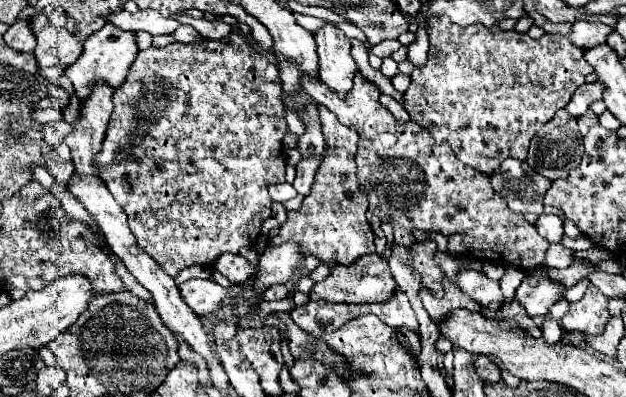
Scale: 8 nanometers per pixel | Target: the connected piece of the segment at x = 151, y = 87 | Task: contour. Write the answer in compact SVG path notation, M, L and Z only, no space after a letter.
M231 31L223 39L203 39L197 43L169 43L159 49L139 51L133 67L129 69L127 81L115 89L113 93L113 117L107 129L107 137L103 141L103 151L95 157L101 179L105 179L109 191L115 199L123 199L123 209L129 217L129 227L139 241L139 247L145 249L161 269L177 277L189 265L211 265L223 253L239 253L241 247L253 245L261 233L261 225L267 217L271 217L271 197L267 187L271 183L285 181L285 155L283 155L283 137L287 133L285 123L285 105L281 99L281 79L277 65L265 55L259 53L253 41L245 35Z

